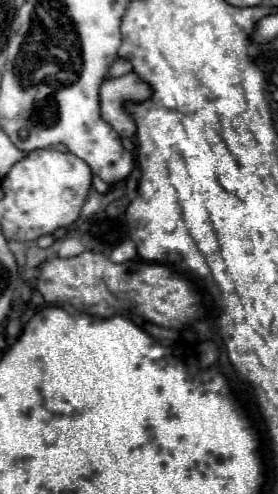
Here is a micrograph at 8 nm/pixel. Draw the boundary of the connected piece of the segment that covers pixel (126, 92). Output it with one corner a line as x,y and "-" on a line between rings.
128,72
114,80
106,80
100,90
102,118
120,136
132,138
136,132
136,122
124,110
124,102
146,102
150,96
152,96
152,86
134,72

